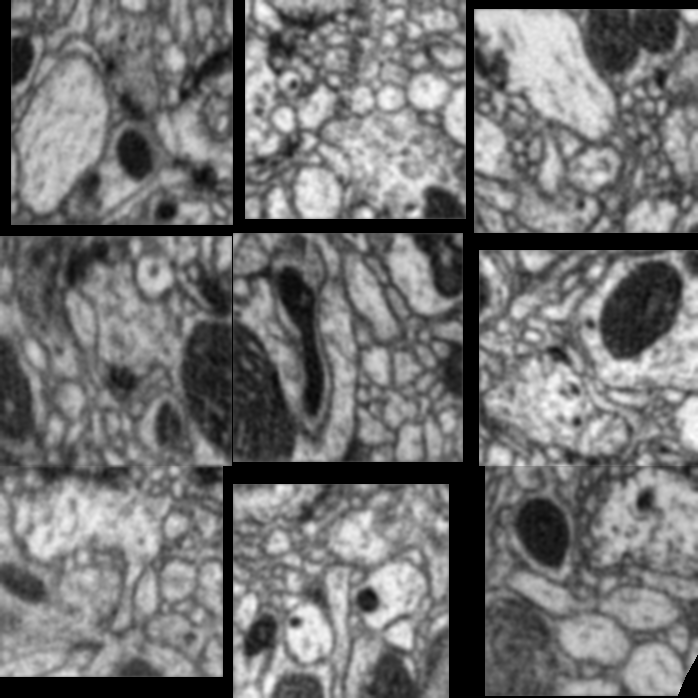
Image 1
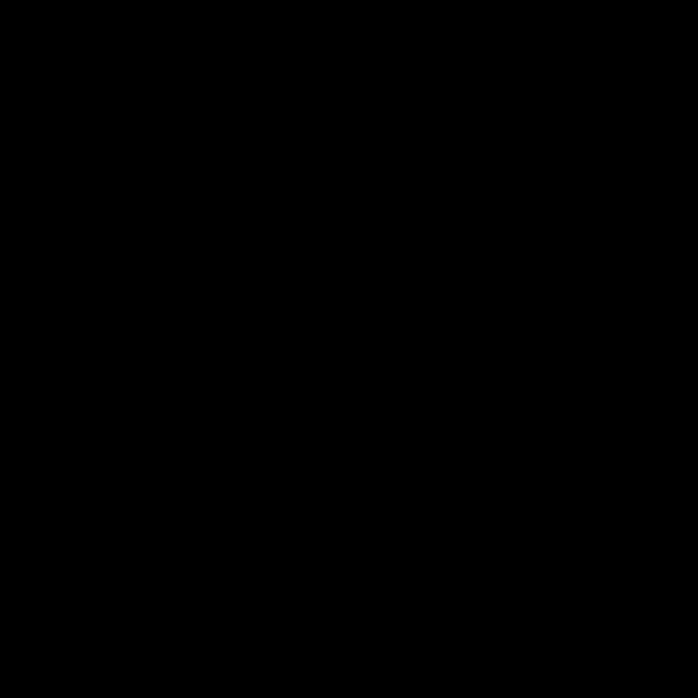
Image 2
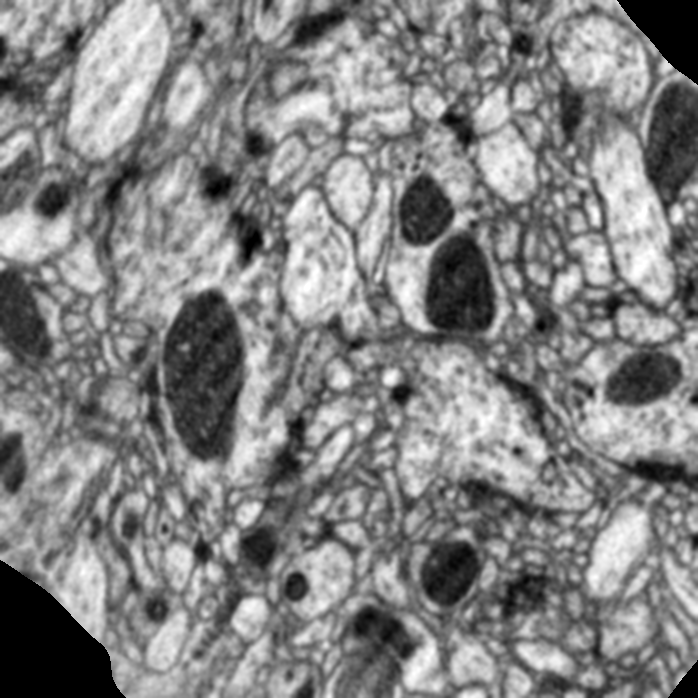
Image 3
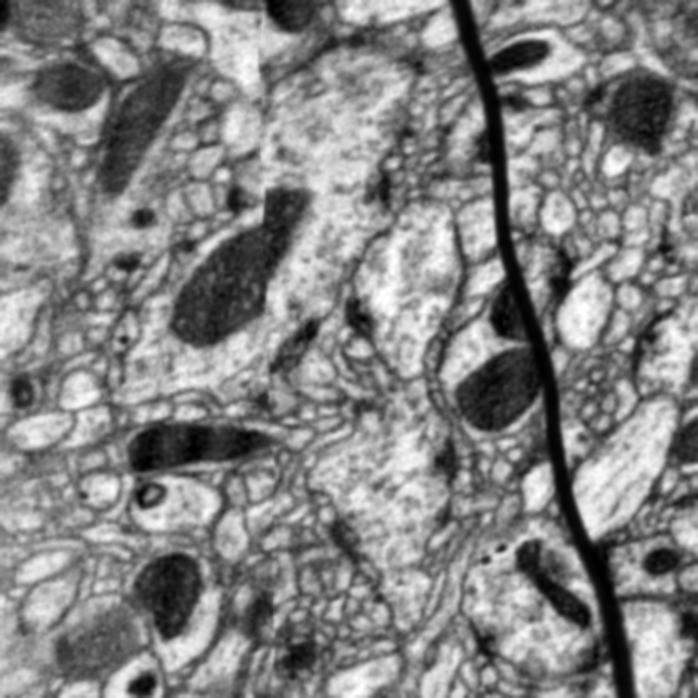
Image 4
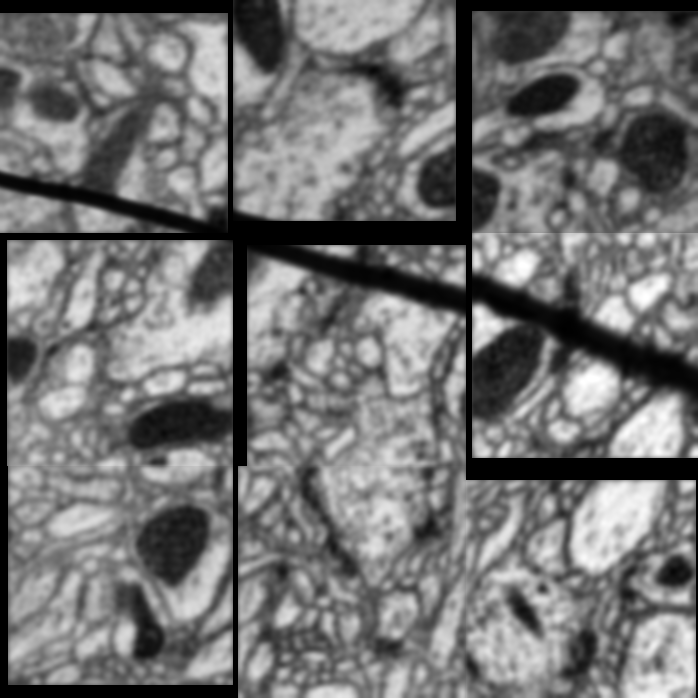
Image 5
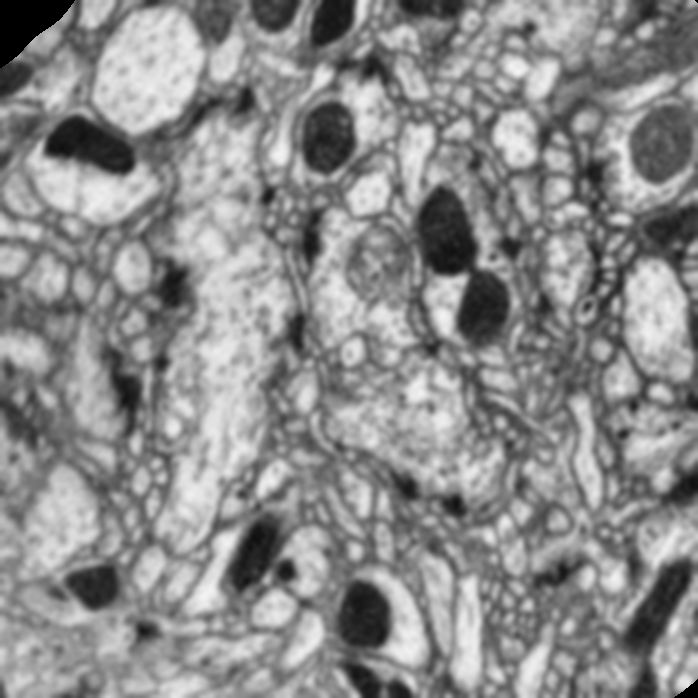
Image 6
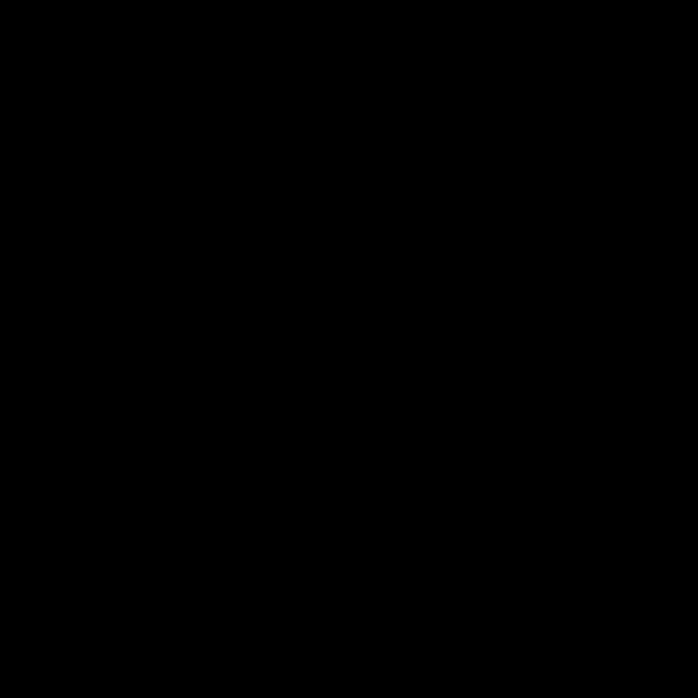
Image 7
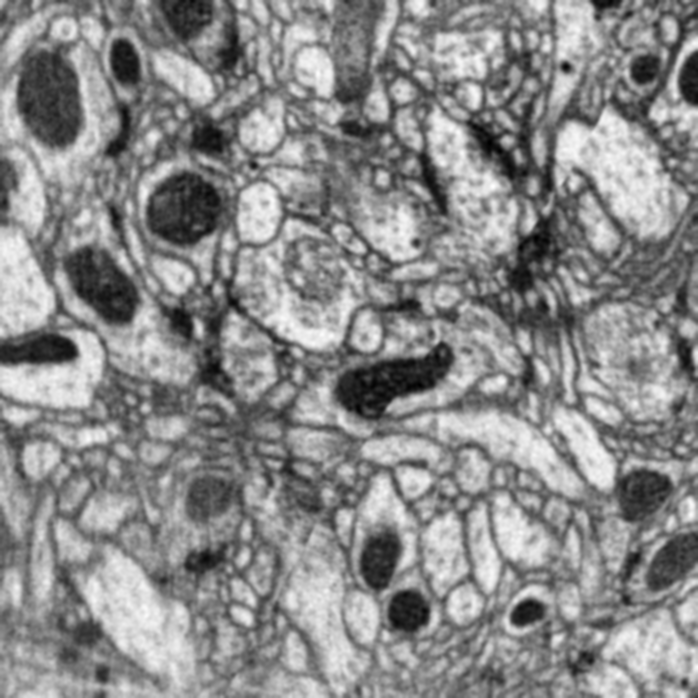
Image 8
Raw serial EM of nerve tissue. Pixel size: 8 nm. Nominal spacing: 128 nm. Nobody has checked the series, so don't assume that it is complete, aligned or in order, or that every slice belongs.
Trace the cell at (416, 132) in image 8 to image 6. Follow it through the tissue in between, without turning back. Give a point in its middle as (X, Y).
(560, 189)

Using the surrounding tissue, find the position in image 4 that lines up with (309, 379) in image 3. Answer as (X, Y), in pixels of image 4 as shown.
(333, 336)

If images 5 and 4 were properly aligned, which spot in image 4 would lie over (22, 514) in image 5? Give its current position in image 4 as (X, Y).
(13, 556)

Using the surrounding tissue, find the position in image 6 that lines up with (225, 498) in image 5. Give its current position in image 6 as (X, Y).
(372, 562)

